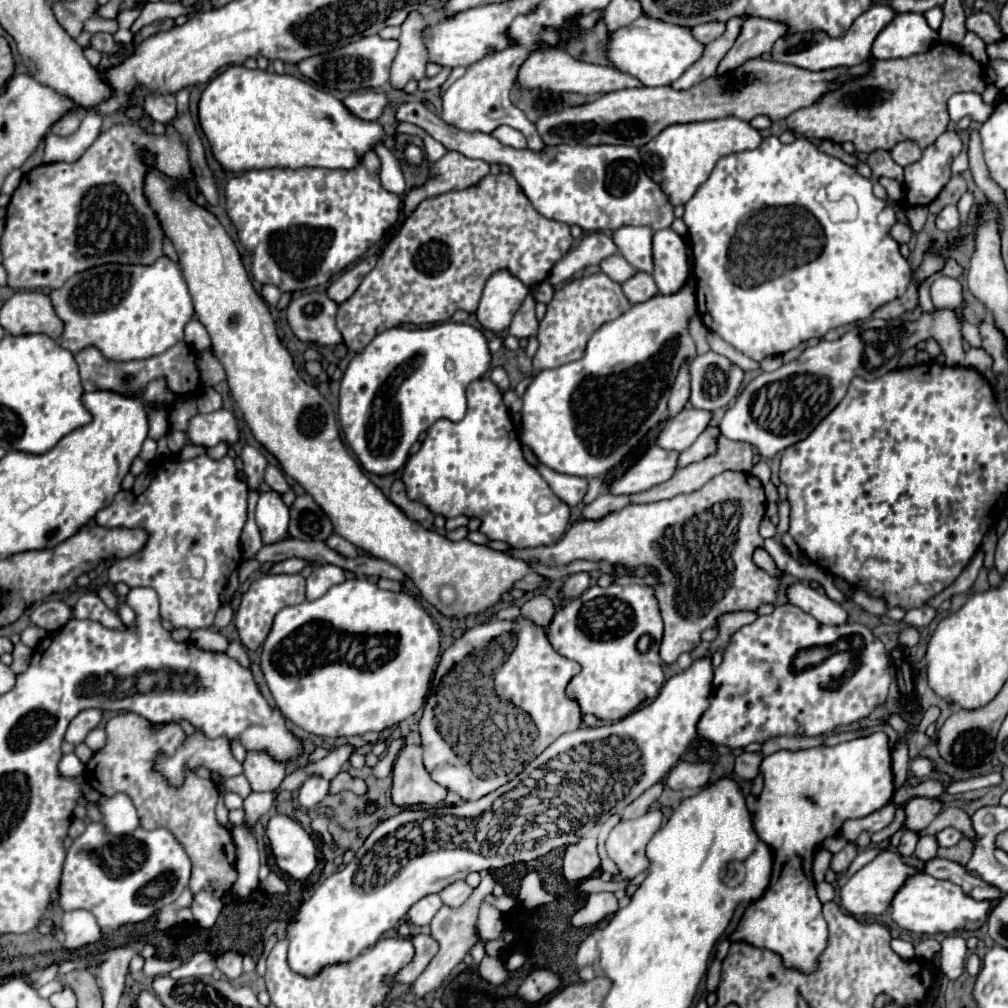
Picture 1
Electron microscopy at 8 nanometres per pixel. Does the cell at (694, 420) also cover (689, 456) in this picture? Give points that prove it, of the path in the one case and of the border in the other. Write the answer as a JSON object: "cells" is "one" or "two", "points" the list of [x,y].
{"cells":"two","points":[[679,453],[682,450],[689,448],[689,445],[692,445],[693,441],[696,441],[696,438],[700,436],[700,434],[711,423]]}

